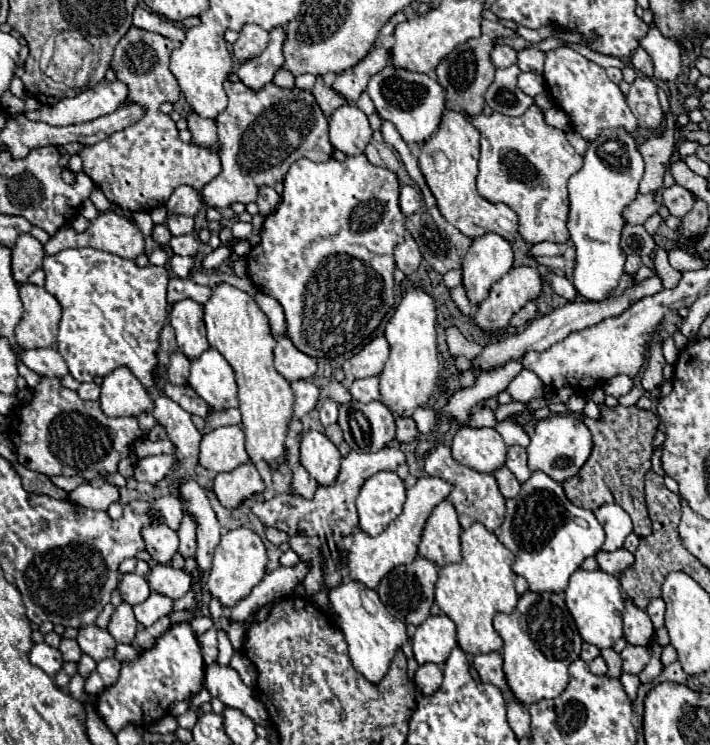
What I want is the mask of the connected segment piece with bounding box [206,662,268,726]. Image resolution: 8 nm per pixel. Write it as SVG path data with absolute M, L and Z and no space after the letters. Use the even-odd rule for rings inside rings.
M216 662L206 666L206 686L210 694L222 700L228 708L240 710L260 726L268 724L268 710L230 666L220 666Z

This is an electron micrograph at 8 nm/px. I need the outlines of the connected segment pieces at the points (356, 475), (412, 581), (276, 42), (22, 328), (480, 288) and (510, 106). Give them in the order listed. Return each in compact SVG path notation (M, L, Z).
M386 446L378 452L368 452L368 454L350 452L348 456L342 458L342 468L340 468L340 474L336 478L336 484L334 486L320 486L314 500L306 500L298 494L280 494L280 496L274 496L272 500L256 502L252 510L268 528L280 528L280 530L288 532L290 536L334 534L334 528L338 528L338 534L342 528L342 536L348 536L358 526L358 514L356 514L354 500L356 500L362 484L370 476L378 474L382 470L394 472L404 462L406 462L406 456L396 446Z
M416 556L412 564L408 566L398 566L394 568L390 574L386 574L380 582L380 586L376 588L382 604L386 606L386 610L396 616L398 620L402 620L404 624L412 624L418 626L422 624L428 616L430 616L430 608L434 604L434 586L438 580L438 566L422 556Z
M282 28L270 30L270 42L268 48L254 60L244 62L236 74L238 78L250 88L250 90L260 90L268 82L272 82L274 74L282 66L282 40L286 38Z
M34 284L20 286L24 316L16 328L16 342L24 350L48 348L56 344L60 304L44 288Z
M484 234L472 240L468 254L462 260L462 284L472 306L480 306L490 286L500 280L514 264L512 248L498 234Z
M516 64L496 70L496 78L486 92L486 104L494 112L500 112L504 116L520 116L520 114L524 114L526 108L530 108L534 104L534 98L524 94L516 86L518 74L520 74L520 70Z

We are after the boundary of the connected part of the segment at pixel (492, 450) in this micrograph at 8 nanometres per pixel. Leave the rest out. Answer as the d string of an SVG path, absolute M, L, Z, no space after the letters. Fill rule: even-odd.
M462 426L454 434L450 446L456 462L476 472L488 472L488 474L504 466L508 452L508 446L494 428Z

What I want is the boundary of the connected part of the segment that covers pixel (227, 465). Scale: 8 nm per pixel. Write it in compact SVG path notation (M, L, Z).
M222 426L208 430L200 442L200 464L210 472L230 472L250 458L244 450L244 430L240 426Z

